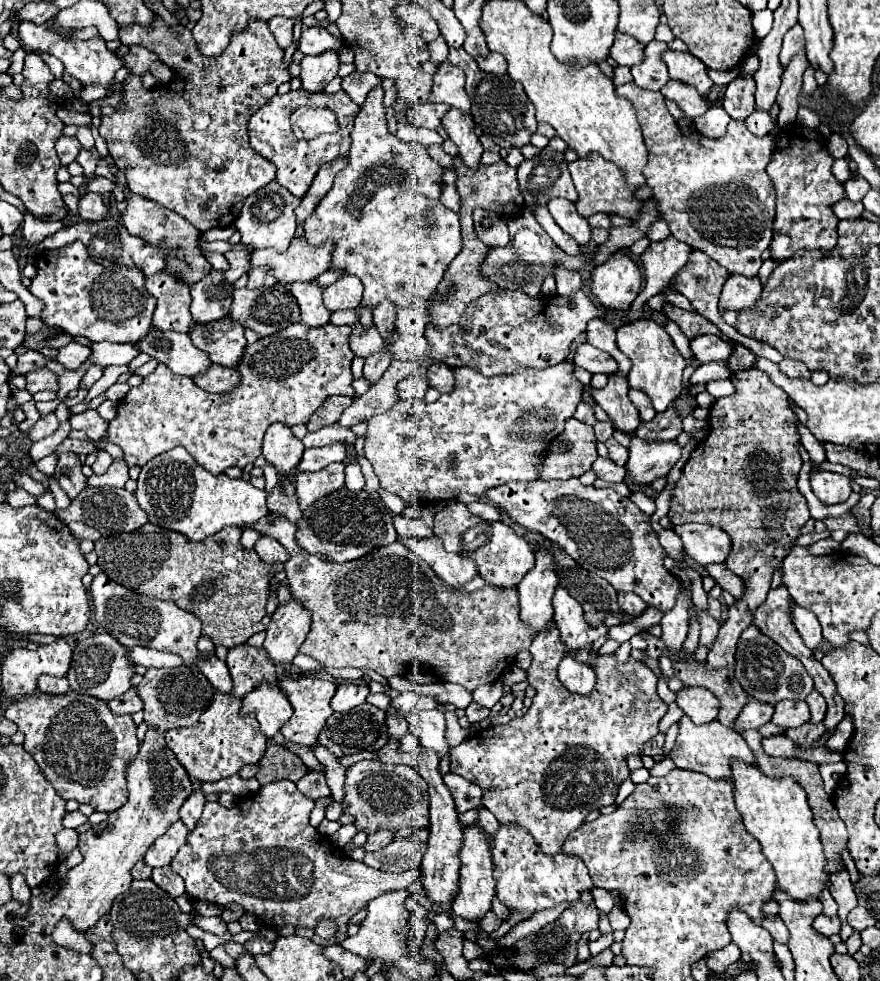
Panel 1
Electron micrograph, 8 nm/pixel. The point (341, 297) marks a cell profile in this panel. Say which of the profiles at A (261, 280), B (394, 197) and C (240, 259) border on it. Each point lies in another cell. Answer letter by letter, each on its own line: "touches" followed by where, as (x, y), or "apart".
A: apart
B: touches (359, 280)
C: apart

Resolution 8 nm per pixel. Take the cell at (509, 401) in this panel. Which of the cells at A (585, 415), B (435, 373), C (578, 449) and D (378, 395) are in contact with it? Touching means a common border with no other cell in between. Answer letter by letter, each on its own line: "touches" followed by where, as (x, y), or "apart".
A: touches (577, 407)
B: touches (454, 383)
C: touches (549, 443)
D: touches (383, 411)

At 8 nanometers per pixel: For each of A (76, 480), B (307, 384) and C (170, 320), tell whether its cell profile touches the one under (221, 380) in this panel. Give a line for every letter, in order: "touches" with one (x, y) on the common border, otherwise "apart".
A: apart
B: touches (218, 392)
C: apart

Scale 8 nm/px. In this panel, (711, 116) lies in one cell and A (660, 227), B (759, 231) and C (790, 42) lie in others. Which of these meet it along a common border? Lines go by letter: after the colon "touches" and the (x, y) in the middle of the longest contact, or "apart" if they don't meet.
A: apart
B: touches (713, 137)
C: apart

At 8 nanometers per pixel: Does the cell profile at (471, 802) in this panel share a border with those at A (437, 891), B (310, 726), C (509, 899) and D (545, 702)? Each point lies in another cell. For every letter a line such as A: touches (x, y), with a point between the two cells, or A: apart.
A: touches (451, 794)
B: apart
C: apart
D: touches (471, 782)

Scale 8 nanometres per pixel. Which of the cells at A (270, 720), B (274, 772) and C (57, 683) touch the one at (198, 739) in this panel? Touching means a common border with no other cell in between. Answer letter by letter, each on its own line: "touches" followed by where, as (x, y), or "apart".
A: touches (255, 718)
B: touches (263, 753)
C: apart

